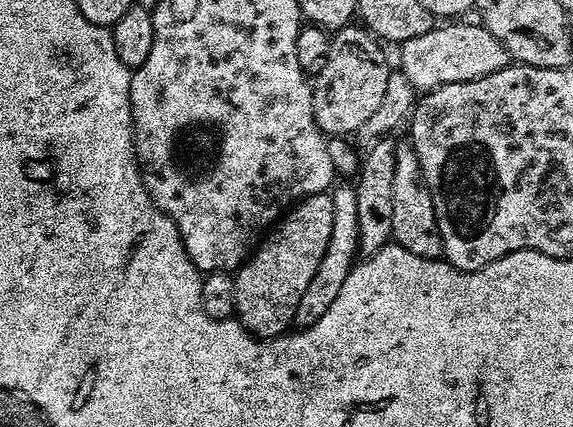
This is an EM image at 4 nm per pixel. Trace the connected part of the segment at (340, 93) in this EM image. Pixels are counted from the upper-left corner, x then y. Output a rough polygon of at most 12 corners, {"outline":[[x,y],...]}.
{"outline":[[362,25],[330,38],[313,78],[324,135],[362,131],[392,71]]}

